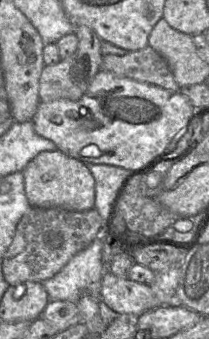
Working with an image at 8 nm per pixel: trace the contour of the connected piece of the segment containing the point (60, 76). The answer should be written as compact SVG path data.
M85 25L75 26L75 33L79 41L76 52L57 64L45 65L42 70L39 80L39 99L41 102L59 99L79 100L86 93L96 74L101 70L102 40L91 28Z

